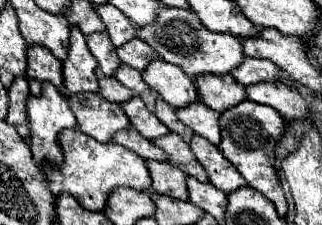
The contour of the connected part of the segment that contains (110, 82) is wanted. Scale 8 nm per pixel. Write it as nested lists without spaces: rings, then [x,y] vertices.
[[[99,67],[95,71],[95,75],[99,79],[99,89],[101,89],[101,95],[105,99],[109,99],[113,103],[125,103],[125,101],[135,97],[135,93],[131,89],[125,89],[125,85],[121,85],[115,77],[105,77]]]

